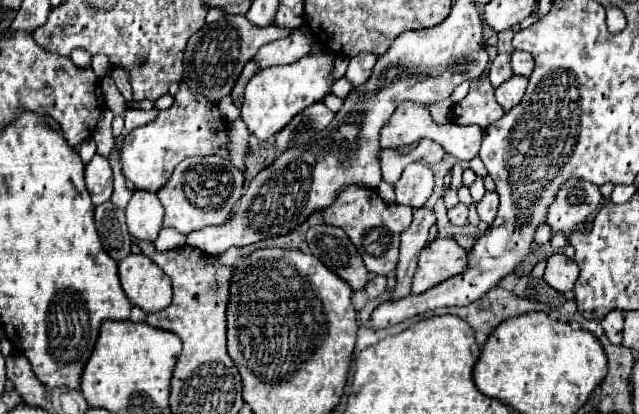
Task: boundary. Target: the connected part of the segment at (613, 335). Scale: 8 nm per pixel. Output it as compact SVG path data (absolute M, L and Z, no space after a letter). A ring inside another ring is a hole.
M611 311L607 317L601 319L601 325L605 329L607 339L613 345L621 345L621 339L623 339L623 311Z

